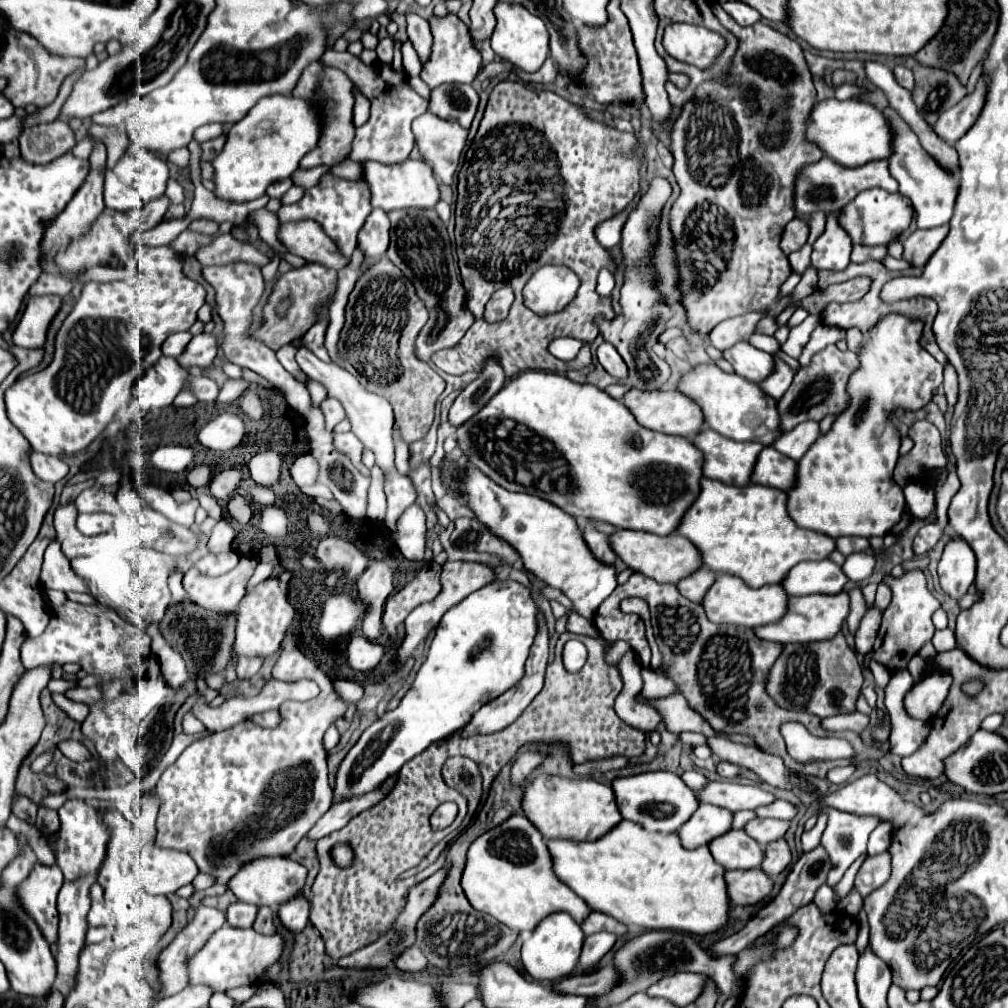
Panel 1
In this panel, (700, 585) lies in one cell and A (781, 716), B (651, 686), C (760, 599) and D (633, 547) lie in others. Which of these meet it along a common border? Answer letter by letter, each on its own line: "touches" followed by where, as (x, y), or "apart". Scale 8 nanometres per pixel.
A: touches (686, 597)
B: apart
C: touches (708, 588)
D: touches (689, 574)

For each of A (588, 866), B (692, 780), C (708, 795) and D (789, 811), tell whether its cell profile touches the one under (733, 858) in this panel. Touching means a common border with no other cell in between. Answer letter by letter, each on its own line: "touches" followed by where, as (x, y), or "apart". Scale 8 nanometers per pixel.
A: touches (715, 859)
B: apart
C: apart
D: apart

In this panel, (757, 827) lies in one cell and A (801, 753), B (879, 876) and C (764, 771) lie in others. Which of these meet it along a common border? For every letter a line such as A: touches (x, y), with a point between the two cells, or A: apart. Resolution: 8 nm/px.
A: apart
B: apart
C: apart

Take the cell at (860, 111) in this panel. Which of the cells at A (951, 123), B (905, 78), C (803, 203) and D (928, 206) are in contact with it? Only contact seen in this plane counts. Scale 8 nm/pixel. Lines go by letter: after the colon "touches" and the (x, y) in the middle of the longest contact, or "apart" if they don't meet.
A: apart
B: apart
C: touches (852, 166)
D: touches (891, 130)

